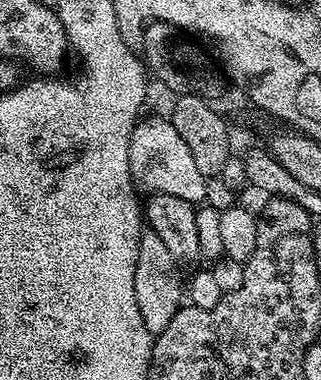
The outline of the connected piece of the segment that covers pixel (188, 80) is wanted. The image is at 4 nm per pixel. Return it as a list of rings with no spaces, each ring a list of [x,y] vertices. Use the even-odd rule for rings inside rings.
[[[166,20],[149,22],[145,34],[146,37],[143,39],[144,63],[152,75],[153,72],[157,75],[158,82],[166,84],[173,94],[196,94],[214,98],[213,96],[219,95],[224,90],[227,80],[222,69],[214,63],[208,51],[205,53],[200,48],[202,45],[196,39],[190,38],[181,29],[176,28],[174,24],[167,23]]]

